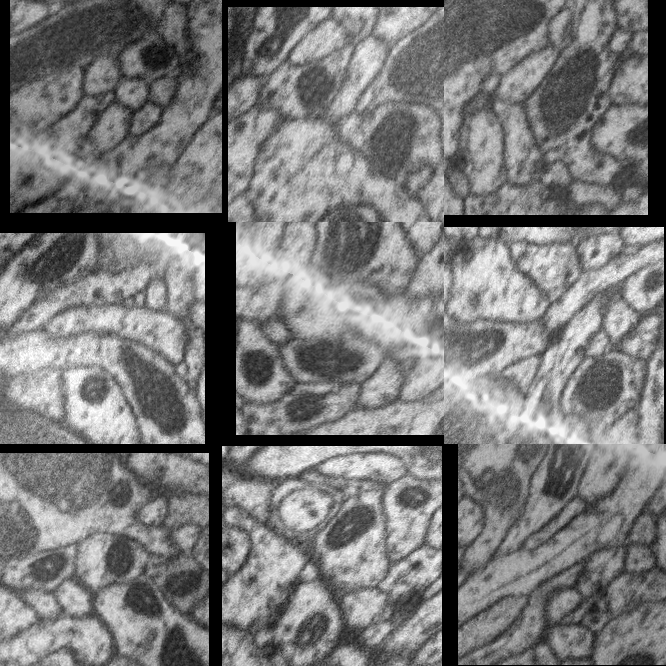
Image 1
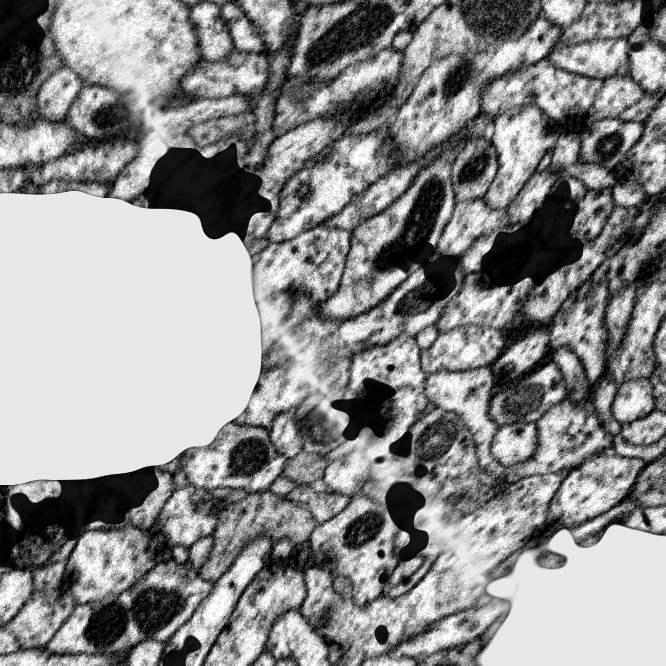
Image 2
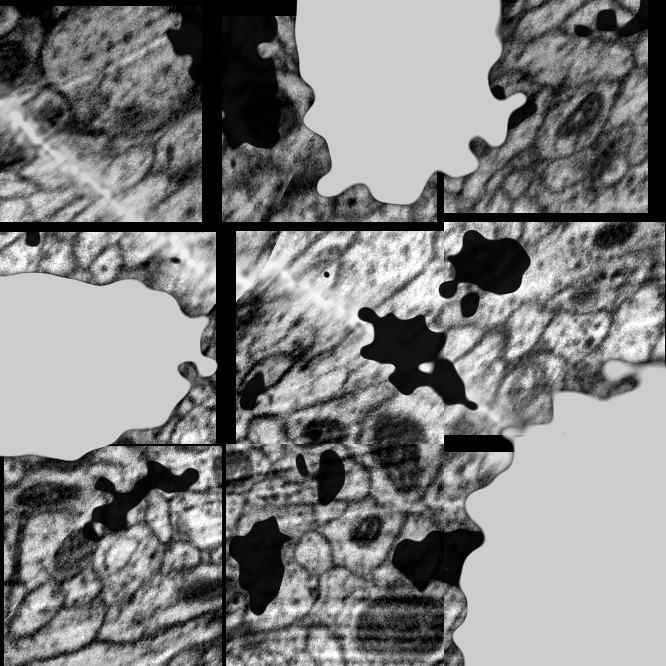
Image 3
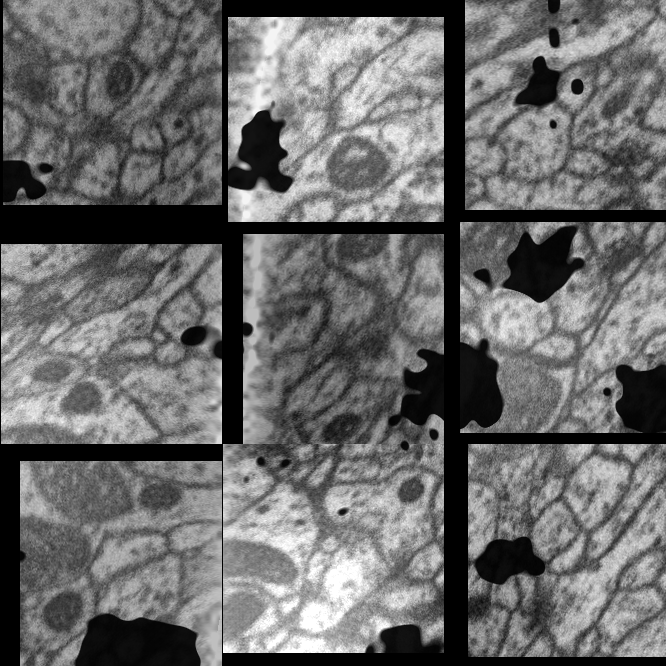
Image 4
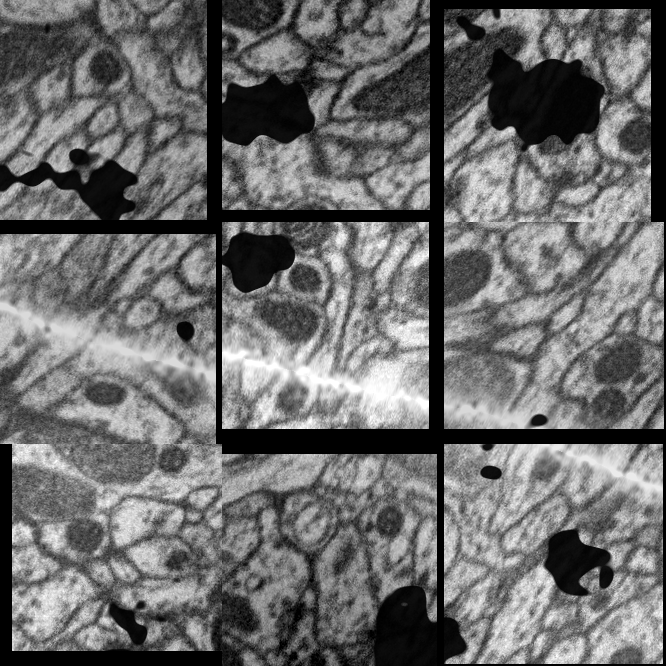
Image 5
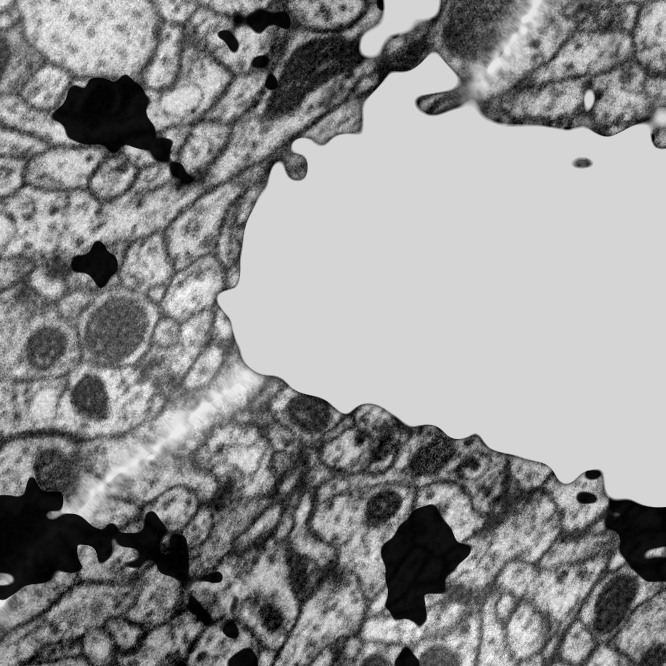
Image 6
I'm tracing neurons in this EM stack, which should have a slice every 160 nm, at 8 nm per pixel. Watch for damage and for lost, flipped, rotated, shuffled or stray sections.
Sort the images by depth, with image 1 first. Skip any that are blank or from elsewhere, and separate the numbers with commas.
1, 5, 4, 6, 2, 3

